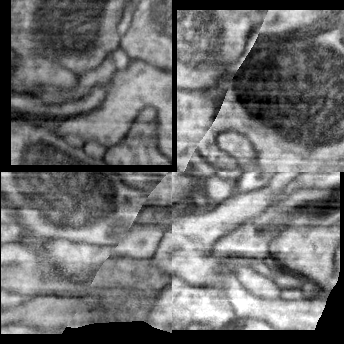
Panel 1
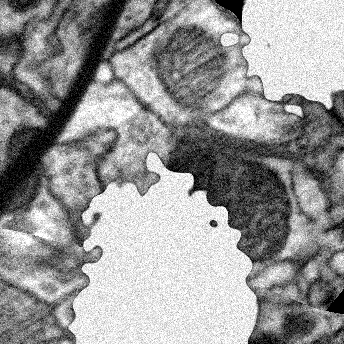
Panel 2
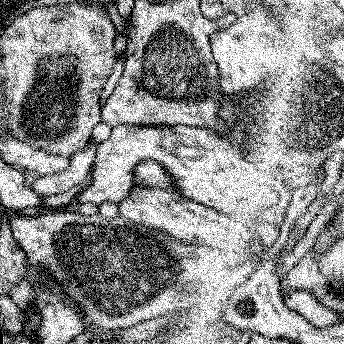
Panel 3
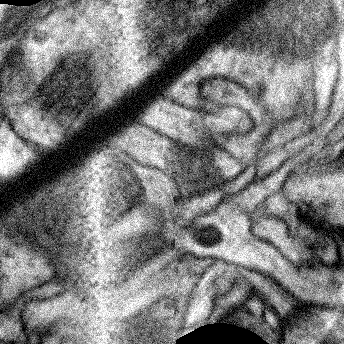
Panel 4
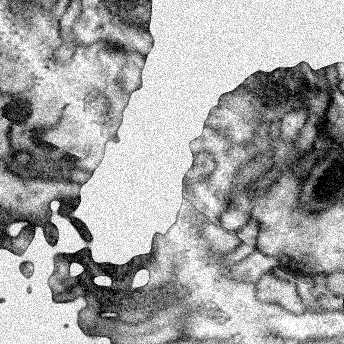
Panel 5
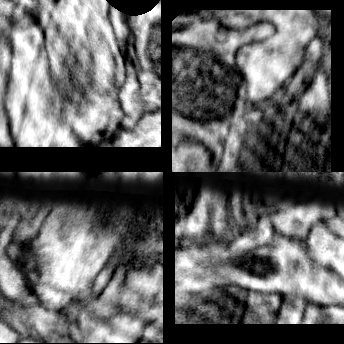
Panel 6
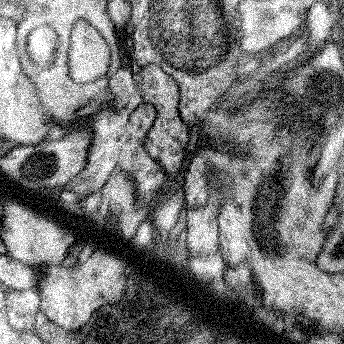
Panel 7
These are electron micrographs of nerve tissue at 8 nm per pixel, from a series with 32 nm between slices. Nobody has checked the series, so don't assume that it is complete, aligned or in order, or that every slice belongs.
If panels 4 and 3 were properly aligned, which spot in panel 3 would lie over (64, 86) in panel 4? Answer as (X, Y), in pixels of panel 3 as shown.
(46, 105)

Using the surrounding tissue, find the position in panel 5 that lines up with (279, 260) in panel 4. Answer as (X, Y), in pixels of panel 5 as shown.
(284, 315)

